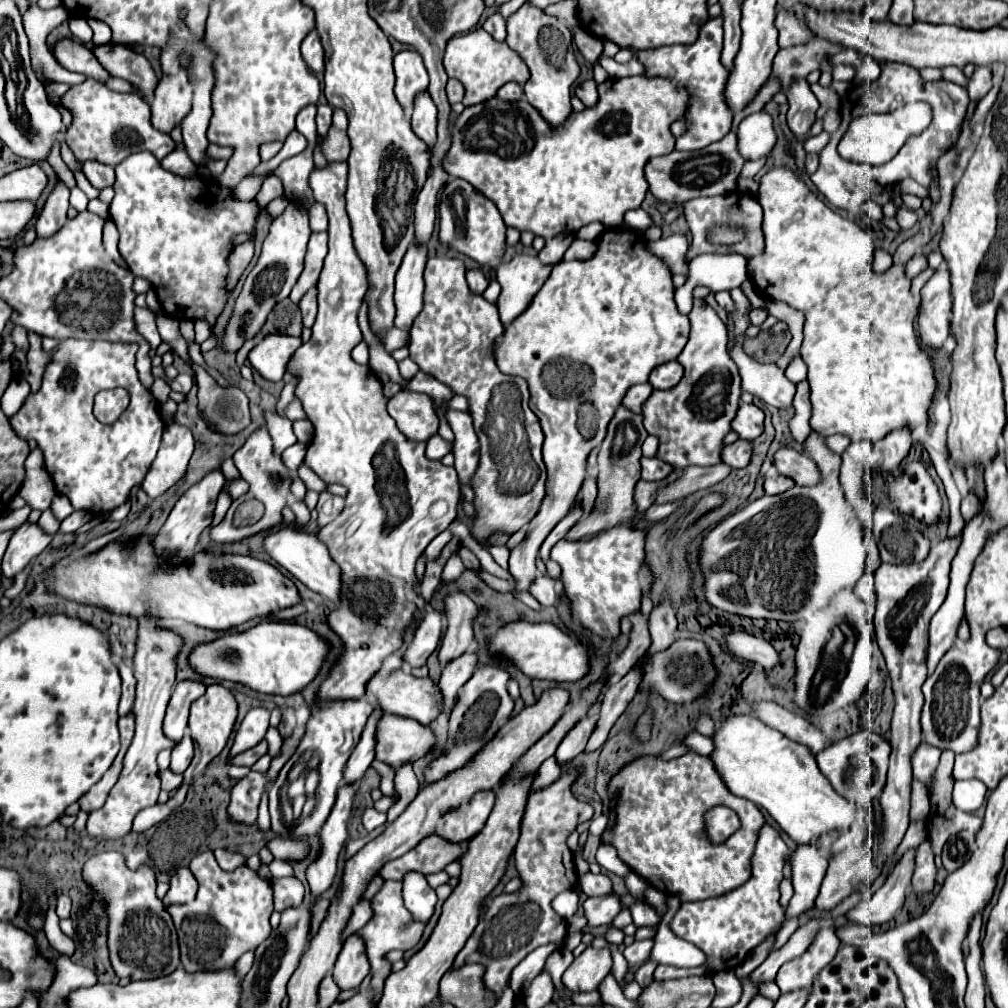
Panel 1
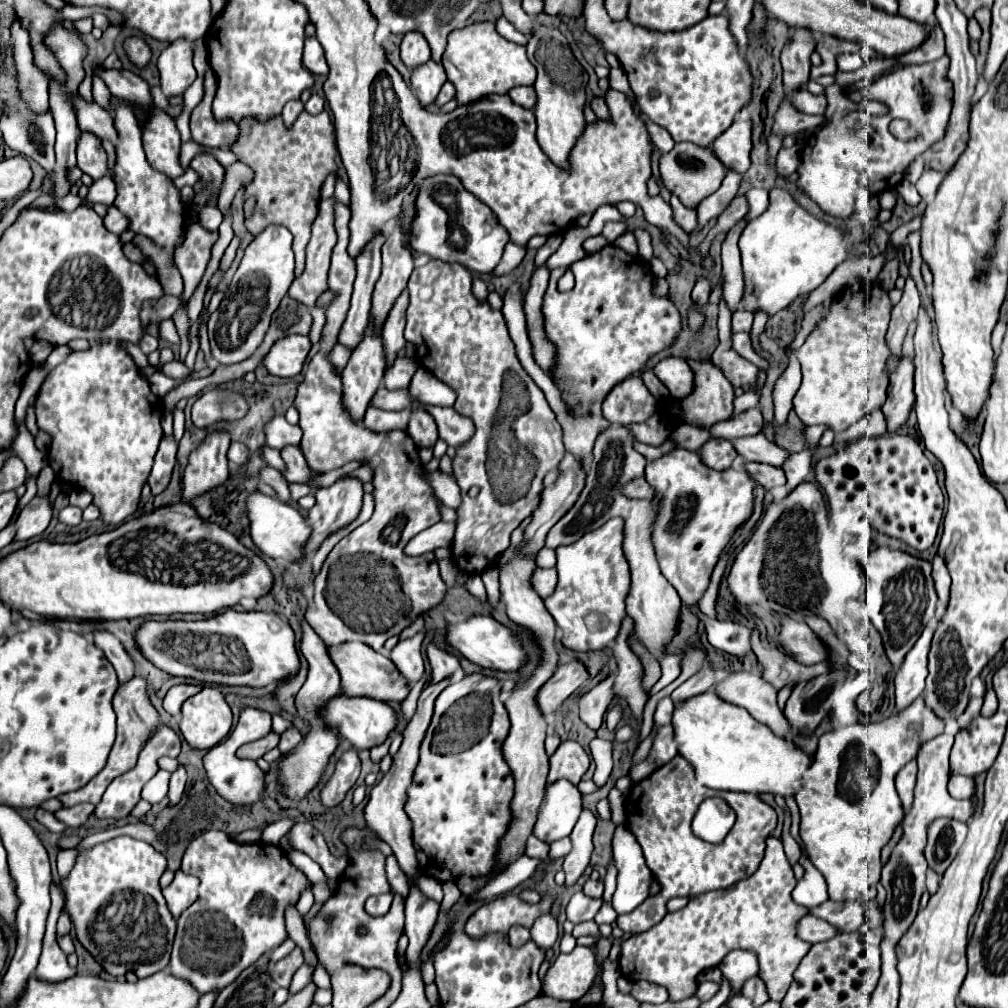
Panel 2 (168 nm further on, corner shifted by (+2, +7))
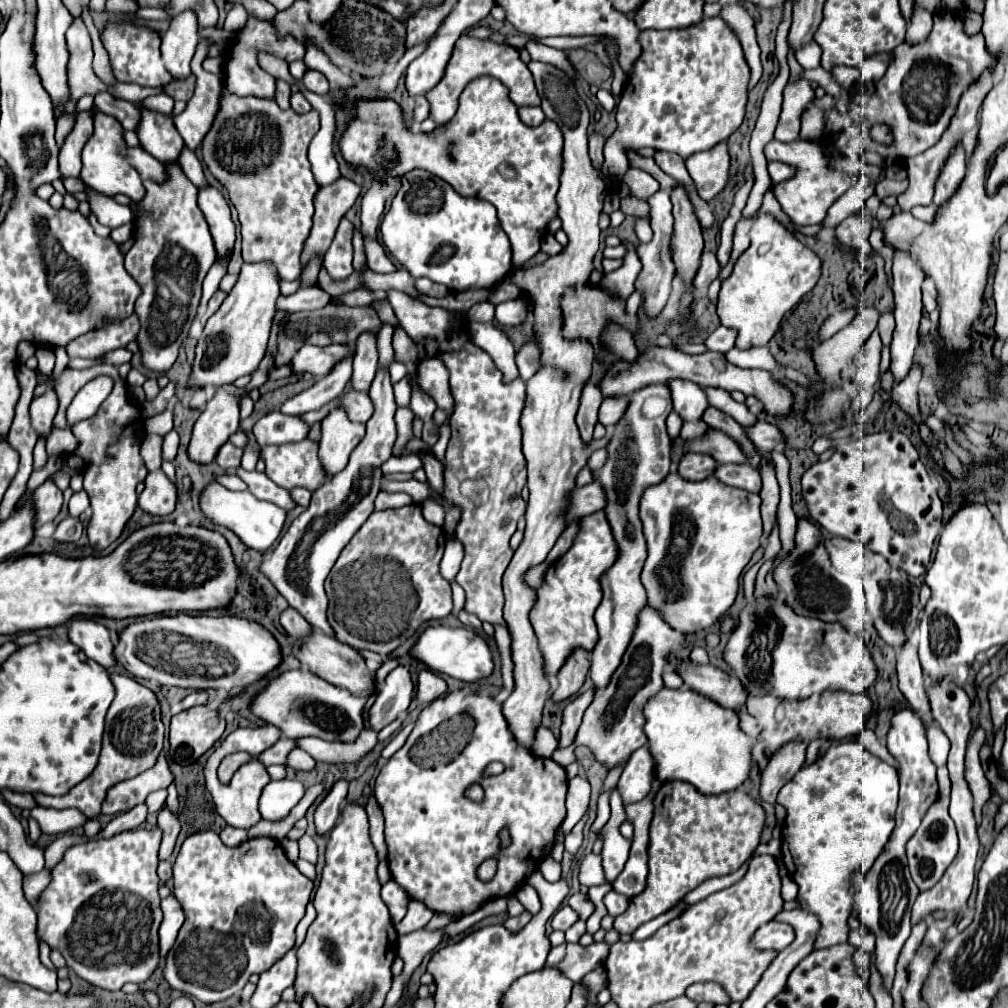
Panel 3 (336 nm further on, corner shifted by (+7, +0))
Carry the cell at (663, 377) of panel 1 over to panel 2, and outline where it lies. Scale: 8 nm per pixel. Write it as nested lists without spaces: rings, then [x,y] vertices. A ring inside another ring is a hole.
[[[663,358],[653,370],[657,378],[669,388],[673,398],[683,398],[691,394],[695,376],[683,358]]]

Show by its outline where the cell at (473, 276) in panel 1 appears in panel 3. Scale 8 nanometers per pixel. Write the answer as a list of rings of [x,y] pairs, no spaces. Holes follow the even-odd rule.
[[[482,301],[482,303],[472,305],[468,309],[468,317],[470,317],[470,321],[492,321],[494,319],[494,303]]]

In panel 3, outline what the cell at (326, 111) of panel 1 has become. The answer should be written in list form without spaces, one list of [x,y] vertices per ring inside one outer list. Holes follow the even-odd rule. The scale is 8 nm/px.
[[[294,93],[292,99],[290,99],[290,105],[296,113],[306,113],[306,111],[312,111],[312,105],[306,101],[306,97],[302,93]]]

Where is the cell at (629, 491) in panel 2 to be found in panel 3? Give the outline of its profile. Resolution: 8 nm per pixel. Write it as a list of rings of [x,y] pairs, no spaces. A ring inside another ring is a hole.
[[[594,481],[586,487],[576,487],[572,493],[572,503],[568,511],[568,523],[574,515],[592,515],[594,511],[606,509],[606,491],[600,481]]]

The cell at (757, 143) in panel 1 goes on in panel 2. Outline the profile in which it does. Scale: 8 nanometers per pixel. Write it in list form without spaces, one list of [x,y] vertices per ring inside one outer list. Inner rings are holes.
[[[735,120],[729,130],[725,130],[713,144],[711,150],[719,156],[725,170],[743,174],[751,160],[751,120]]]

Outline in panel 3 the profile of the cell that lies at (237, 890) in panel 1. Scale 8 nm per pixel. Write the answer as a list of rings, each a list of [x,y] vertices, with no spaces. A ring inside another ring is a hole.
[[[200,831],[200,833],[194,833],[190,835],[182,847],[180,847],[180,853],[176,857],[176,863],[174,863],[174,895],[178,897],[178,901],[182,903],[182,909],[186,913],[186,921],[172,945],[172,949],[168,951],[166,959],[164,959],[164,967],[162,967],[162,973],[164,973],[164,979],[168,981],[168,985],[184,995],[190,995],[192,999],[198,999],[202,1003],[216,1003],[216,1001],[222,1001],[222,999],[228,999],[232,995],[238,995],[244,985],[248,983],[250,975],[254,973],[262,973],[262,971],[268,971],[288,949],[294,947],[294,929],[298,925],[298,921],[304,917],[304,911],[306,911],[306,903],[310,901],[310,893],[312,893],[312,881],[308,877],[304,877],[298,867],[286,857],[282,845],[274,839],[266,839],[266,837],[258,837],[258,839],[248,839],[244,841],[240,847],[226,847],[220,837],[214,833],[214,831]]]

